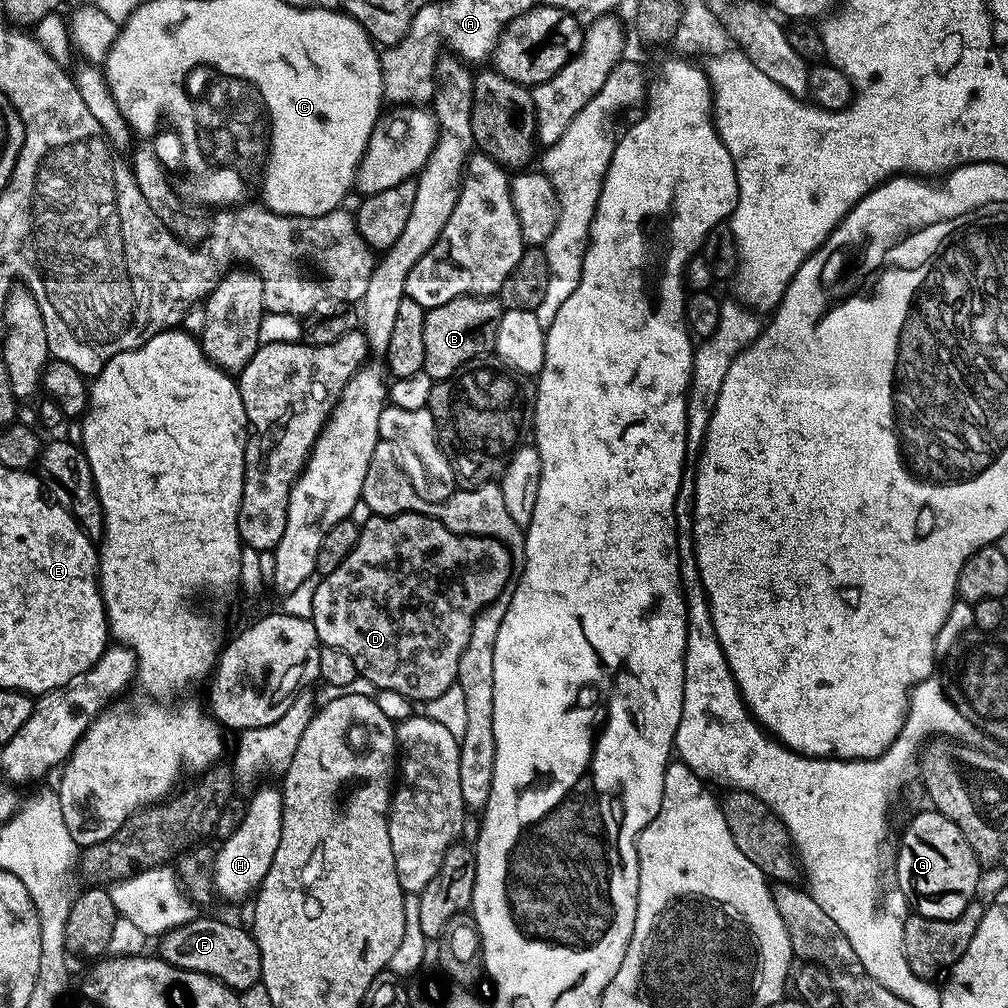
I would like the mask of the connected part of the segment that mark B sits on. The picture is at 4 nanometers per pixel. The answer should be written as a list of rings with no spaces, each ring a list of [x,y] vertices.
[[[459,296],[442,306],[427,309],[424,314],[426,358],[423,372],[430,374],[433,382],[450,380],[465,366],[476,362],[471,360],[491,353],[496,347],[498,322],[505,311],[496,296]]]

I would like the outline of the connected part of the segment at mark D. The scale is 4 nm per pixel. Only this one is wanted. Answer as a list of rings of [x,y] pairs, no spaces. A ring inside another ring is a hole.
[[[398,512],[390,516],[371,516],[365,524],[360,525],[360,537],[358,542],[354,546],[354,550],[350,550],[350,554],[346,554],[346,558],[342,562],[342,566],[338,566],[338,570],[331,572],[329,576],[323,577],[320,580],[318,590],[314,590],[314,610],[312,611],[312,625],[314,630],[318,630],[318,638],[321,645],[326,648],[333,648],[334,650],[342,650],[342,654],[346,654],[354,662],[354,666],[358,669],[359,675],[365,676],[369,682],[378,690],[395,690],[397,694],[402,694],[407,700],[413,702],[427,702],[438,698],[438,694],[442,694],[442,690],[446,690],[451,684],[456,683],[456,675],[458,674],[458,662],[462,658],[462,650],[466,650],[466,642],[470,642],[470,630],[474,626],[474,618],[488,605],[494,603],[494,601],[501,599],[505,595],[506,589],[509,587],[508,575],[514,572],[514,565],[512,557],[508,555],[507,548],[504,545],[499,544],[497,540],[491,540],[485,536],[463,536],[458,534],[454,530],[450,530],[446,526],[442,526],[442,522],[438,522],[433,516],[427,516],[426,514],[418,514],[417,512]]]

